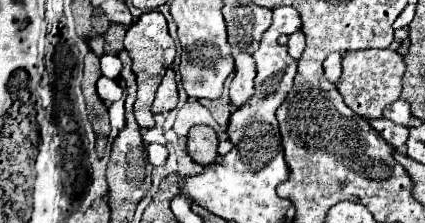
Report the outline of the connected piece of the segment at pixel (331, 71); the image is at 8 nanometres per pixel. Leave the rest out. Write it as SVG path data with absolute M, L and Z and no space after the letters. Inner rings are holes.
M338 52L330 54L330 56L324 60L324 74L326 74L326 78L328 78L332 84L338 84L338 80L340 80L340 74L342 74L340 60L342 60L342 56L340 56Z

